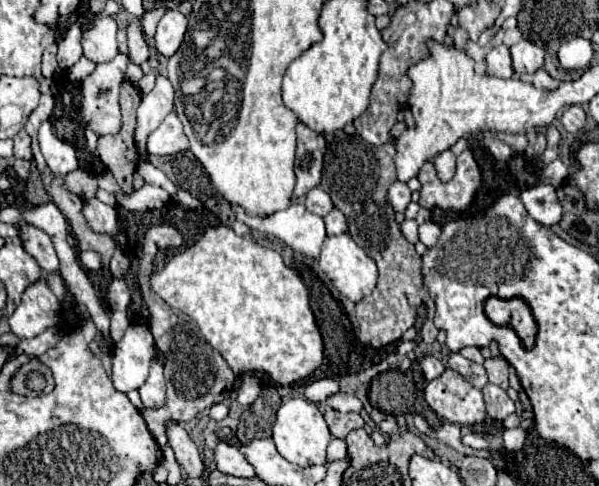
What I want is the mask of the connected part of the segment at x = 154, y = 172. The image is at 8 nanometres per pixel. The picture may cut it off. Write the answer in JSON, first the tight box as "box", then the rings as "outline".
{"box":[138,162,176,196],"outline":[[[140,162],[140,164],[138,164],[138,174],[146,180],[146,184],[160,186],[160,188],[164,188],[170,196],[176,194],[176,186],[166,178],[164,172],[160,172],[158,168],[154,168],[150,162]]]}

